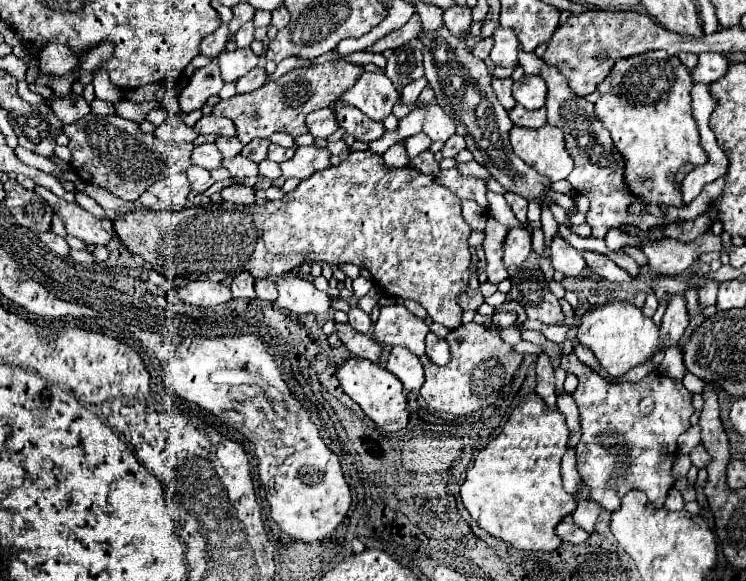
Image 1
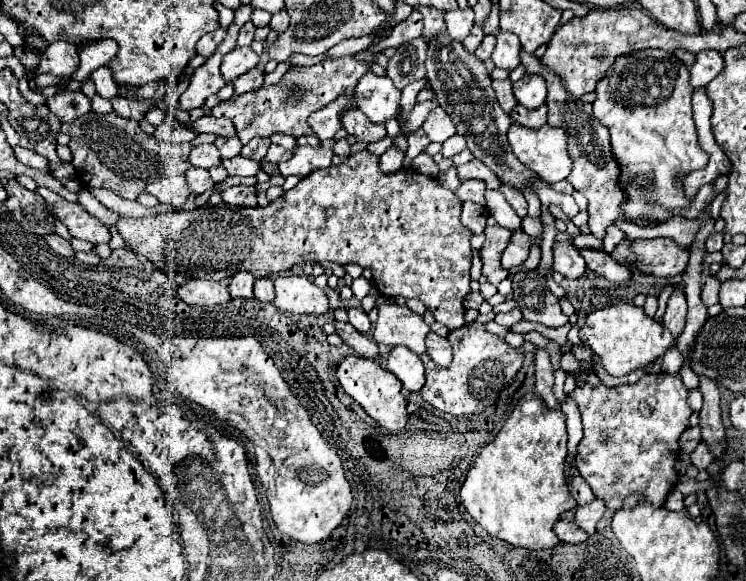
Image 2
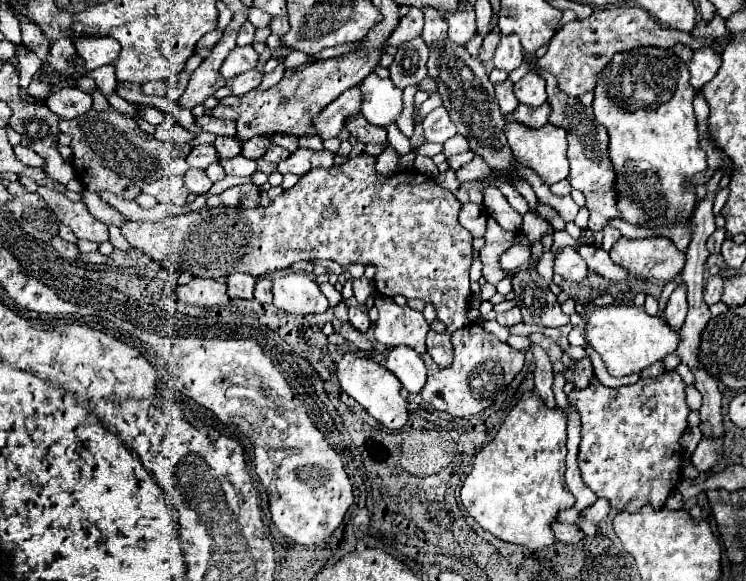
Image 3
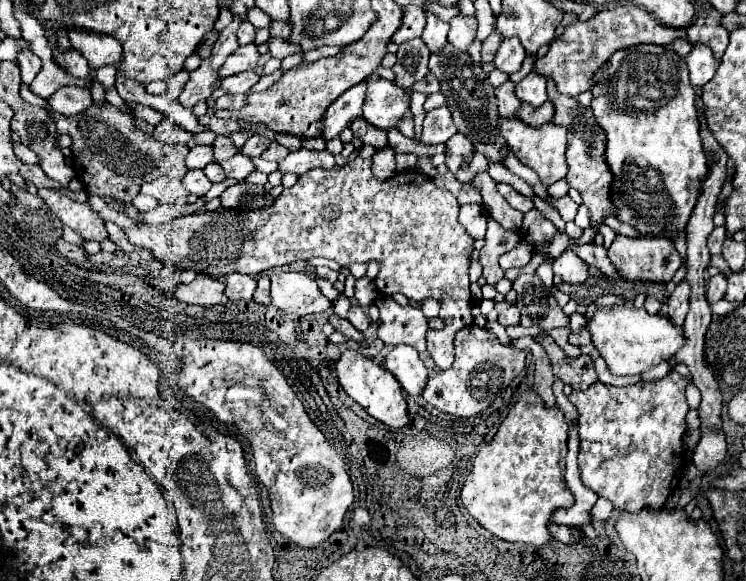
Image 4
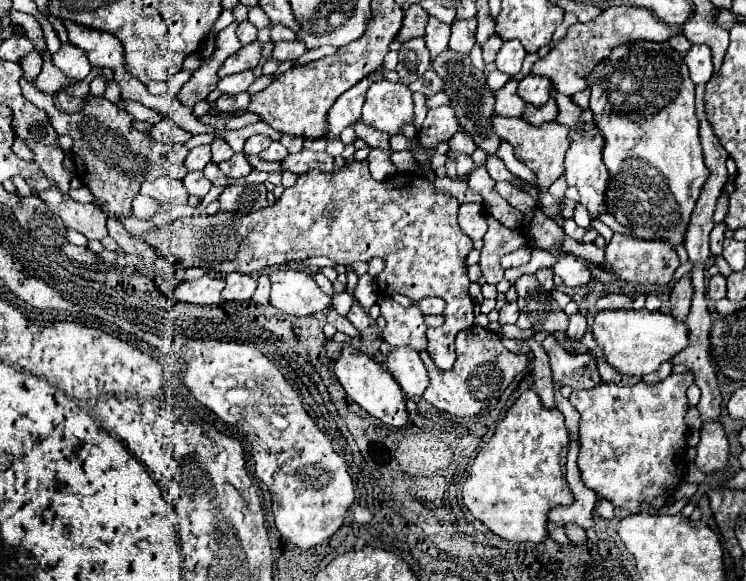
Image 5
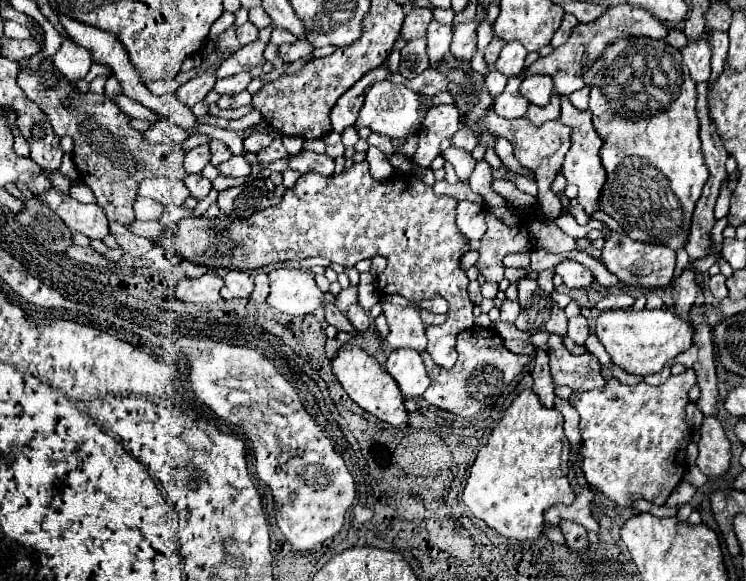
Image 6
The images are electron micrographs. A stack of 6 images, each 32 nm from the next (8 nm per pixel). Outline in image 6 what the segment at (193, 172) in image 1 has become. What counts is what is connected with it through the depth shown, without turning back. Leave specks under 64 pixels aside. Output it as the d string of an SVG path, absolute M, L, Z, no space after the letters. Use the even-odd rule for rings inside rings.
M190 174L190 176L186 176L184 184L188 186L192 198L196 198L196 200L204 200L210 194L210 190L212 190L212 184L202 174Z

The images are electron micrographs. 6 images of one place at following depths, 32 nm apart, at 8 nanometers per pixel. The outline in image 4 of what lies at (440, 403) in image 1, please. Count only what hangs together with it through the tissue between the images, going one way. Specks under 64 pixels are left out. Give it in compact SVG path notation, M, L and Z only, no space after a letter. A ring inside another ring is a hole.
M476 324L462 328L456 334L454 346L456 346L456 360L450 370L436 368L428 352L420 354L424 366L428 368L428 384L422 392L422 398L428 404L452 416L468 418L484 412L488 406L492 406L494 398L500 392L504 392L526 366L526 352L504 346L490 330L480 328Z

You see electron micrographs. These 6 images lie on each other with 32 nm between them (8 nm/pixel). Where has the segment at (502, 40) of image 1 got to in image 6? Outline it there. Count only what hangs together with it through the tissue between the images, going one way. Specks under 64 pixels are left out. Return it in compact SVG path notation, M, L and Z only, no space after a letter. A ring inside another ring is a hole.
M508 42L502 52L500 58L496 60L496 70L500 70L504 76L516 76L522 72L524 68L524 58L526 58L526 48L520 42Z

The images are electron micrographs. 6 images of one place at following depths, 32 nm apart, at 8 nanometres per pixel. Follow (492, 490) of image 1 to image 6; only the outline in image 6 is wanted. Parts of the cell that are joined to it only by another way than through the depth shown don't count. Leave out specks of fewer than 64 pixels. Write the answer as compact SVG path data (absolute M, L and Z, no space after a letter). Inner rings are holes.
M522 390L492 430L488 444L478 450L464 486L464 504L470 512L514 540L536 540L542 534L544 510L554 504L572 504L576 492L568 480L570 446L562 430L564 418L556 408L544 408L532 390Z

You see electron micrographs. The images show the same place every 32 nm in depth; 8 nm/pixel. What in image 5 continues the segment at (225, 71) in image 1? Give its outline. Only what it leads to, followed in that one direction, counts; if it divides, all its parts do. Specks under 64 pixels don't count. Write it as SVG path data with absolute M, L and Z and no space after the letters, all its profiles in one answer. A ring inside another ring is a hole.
M256 40L252 44L242 46L236 54L228 56L218 70L218 78L238 74L238 72L244 72L244 70L252 70L260 64L260 60L262 60L262 42Z

